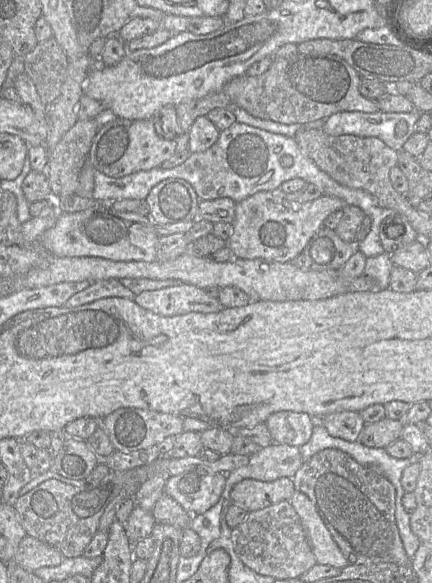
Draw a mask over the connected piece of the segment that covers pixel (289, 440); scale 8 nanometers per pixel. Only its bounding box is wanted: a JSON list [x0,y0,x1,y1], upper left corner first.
[265,411,314,447]

